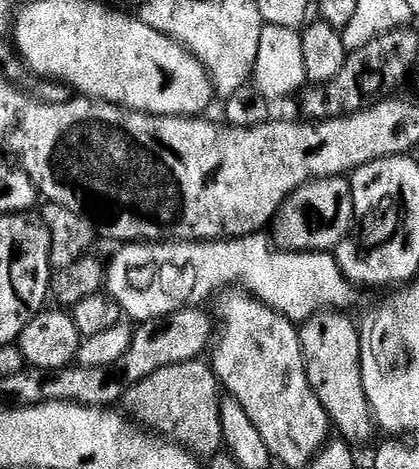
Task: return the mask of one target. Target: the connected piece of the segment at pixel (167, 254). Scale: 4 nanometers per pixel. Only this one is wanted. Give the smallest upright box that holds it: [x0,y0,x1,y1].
[106,232,357,323]

